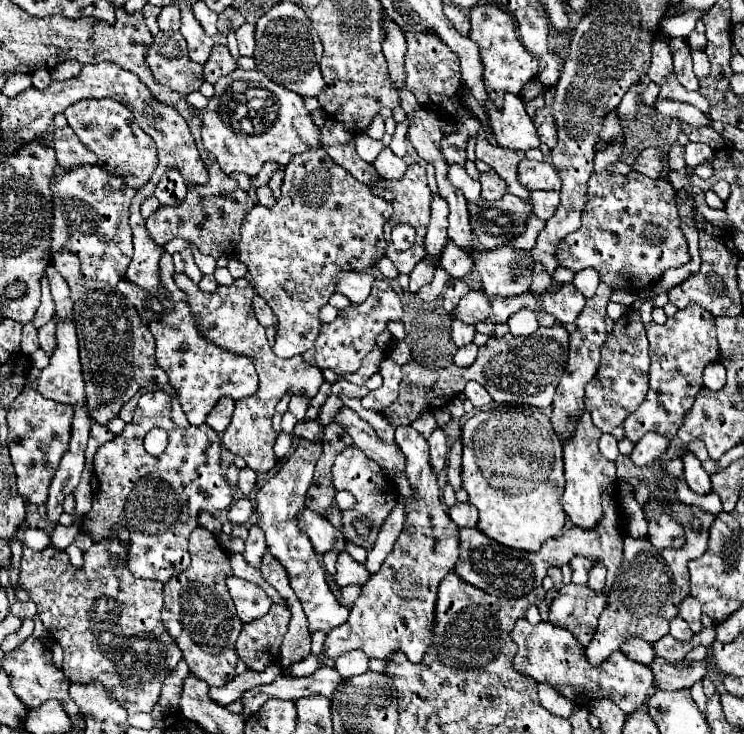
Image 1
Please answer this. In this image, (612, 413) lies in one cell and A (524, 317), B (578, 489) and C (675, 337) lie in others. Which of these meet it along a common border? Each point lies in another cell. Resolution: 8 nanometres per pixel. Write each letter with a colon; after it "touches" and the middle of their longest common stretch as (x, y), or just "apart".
A: apart
B: touches (592, 421)
C: touches (648, 382)

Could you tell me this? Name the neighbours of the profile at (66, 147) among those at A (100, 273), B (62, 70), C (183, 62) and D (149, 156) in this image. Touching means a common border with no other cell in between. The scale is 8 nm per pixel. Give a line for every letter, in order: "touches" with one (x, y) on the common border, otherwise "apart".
A: touches (76, 167)
B: apart
C: apart
D: touches (84, 144)

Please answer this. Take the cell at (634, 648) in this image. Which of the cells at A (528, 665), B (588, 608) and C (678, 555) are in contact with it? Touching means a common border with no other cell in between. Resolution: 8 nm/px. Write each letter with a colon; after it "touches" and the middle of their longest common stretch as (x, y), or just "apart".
A: touches (631, 658)
B: apart
C: touches (635, 637)

